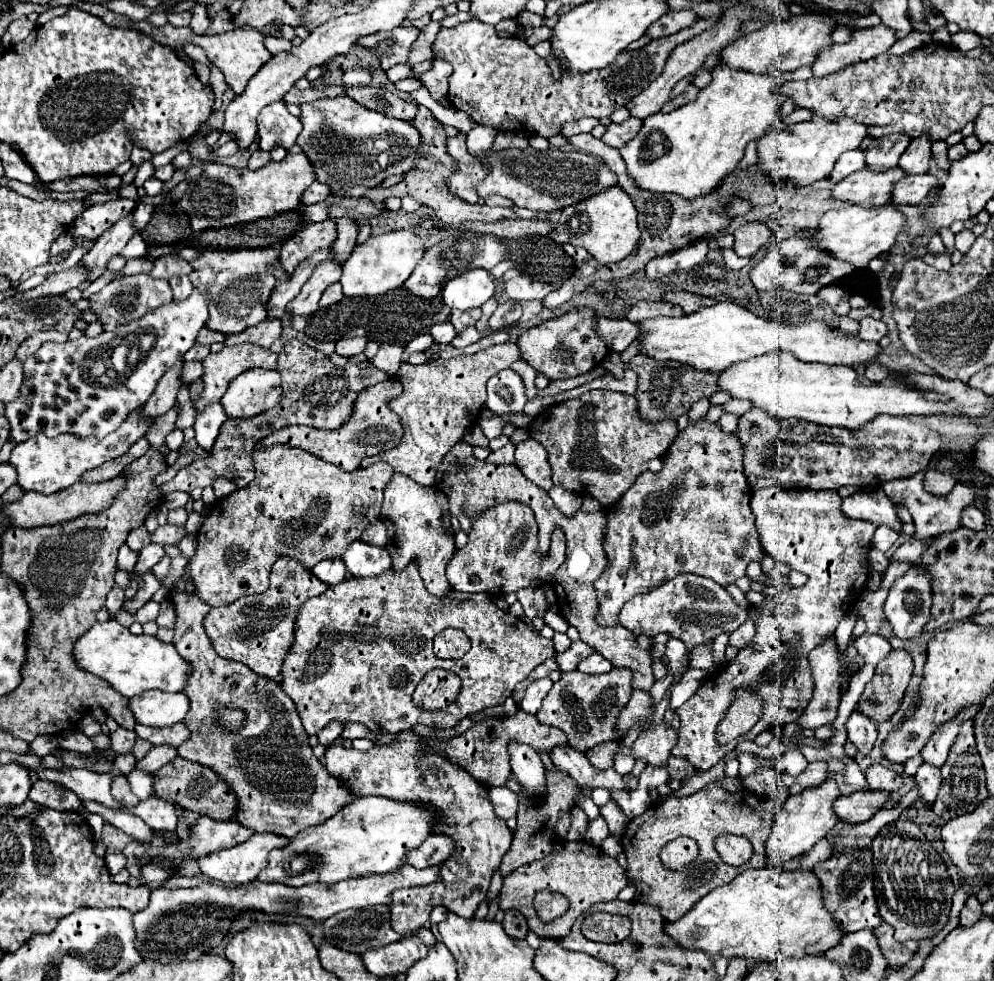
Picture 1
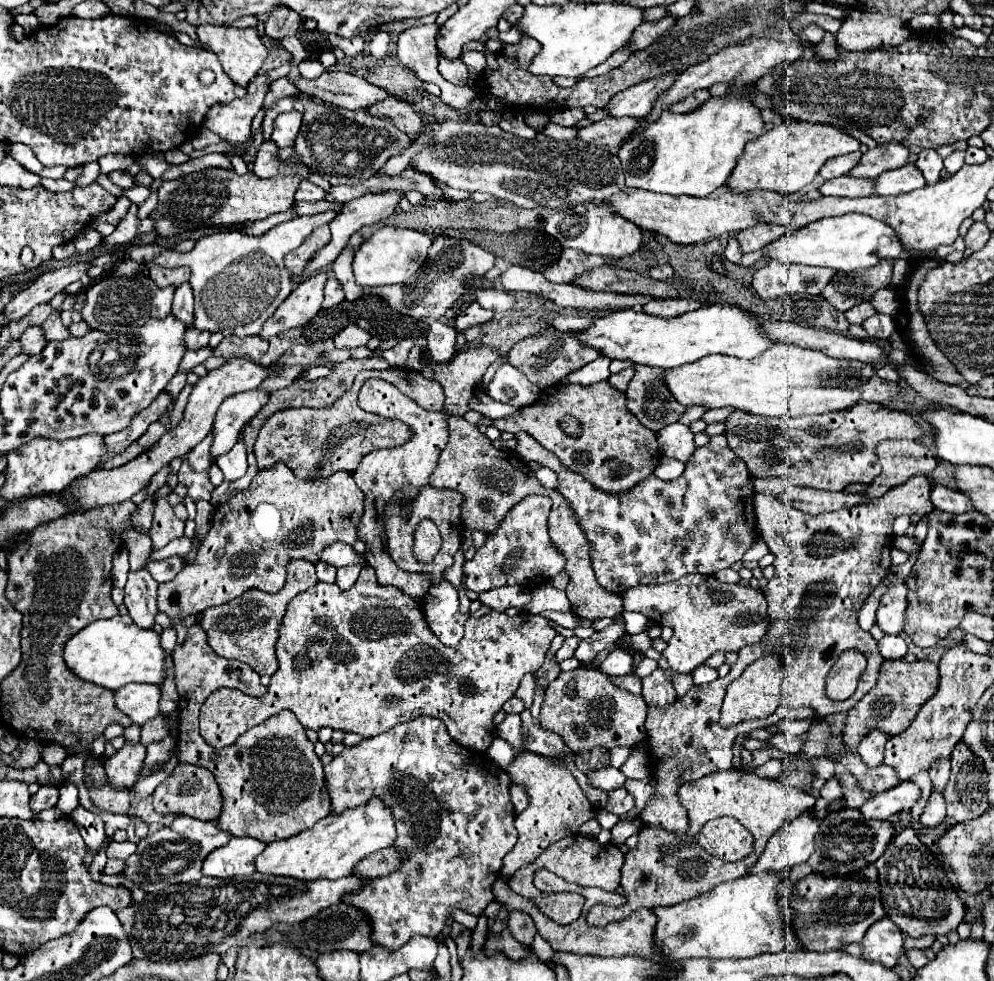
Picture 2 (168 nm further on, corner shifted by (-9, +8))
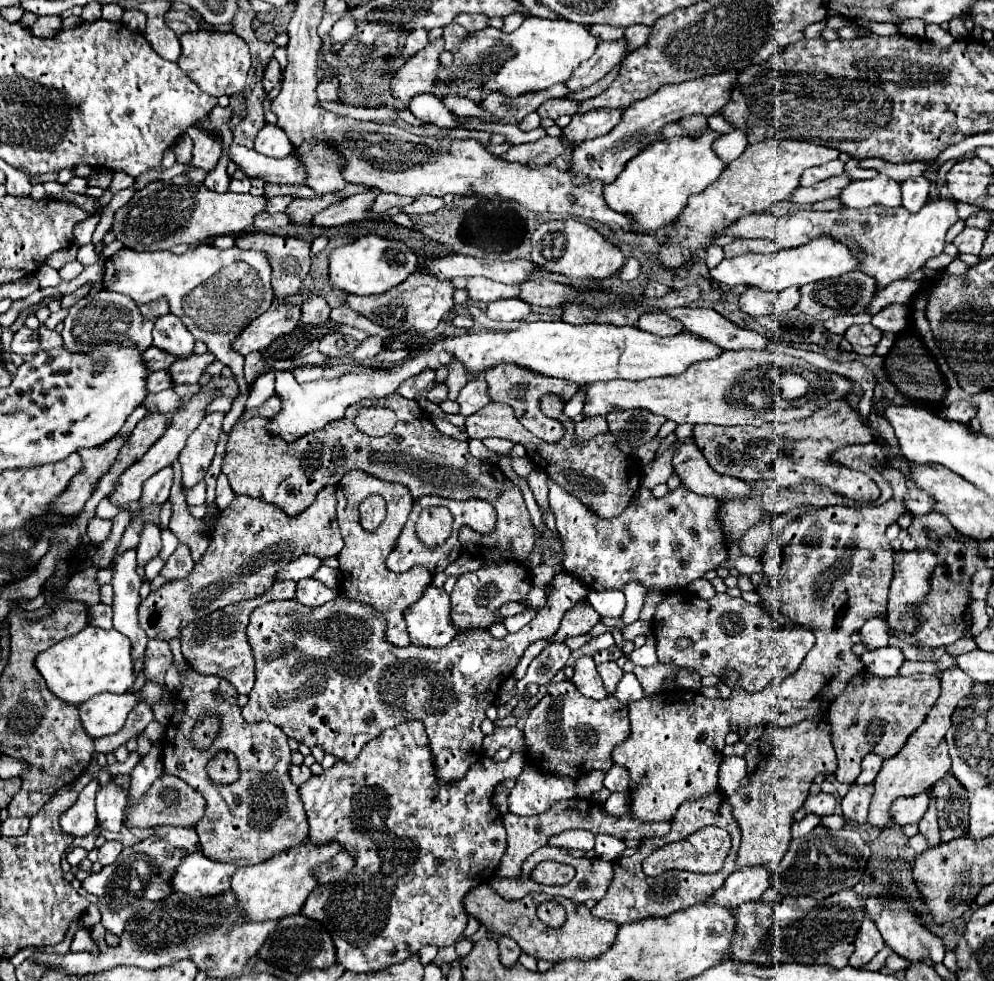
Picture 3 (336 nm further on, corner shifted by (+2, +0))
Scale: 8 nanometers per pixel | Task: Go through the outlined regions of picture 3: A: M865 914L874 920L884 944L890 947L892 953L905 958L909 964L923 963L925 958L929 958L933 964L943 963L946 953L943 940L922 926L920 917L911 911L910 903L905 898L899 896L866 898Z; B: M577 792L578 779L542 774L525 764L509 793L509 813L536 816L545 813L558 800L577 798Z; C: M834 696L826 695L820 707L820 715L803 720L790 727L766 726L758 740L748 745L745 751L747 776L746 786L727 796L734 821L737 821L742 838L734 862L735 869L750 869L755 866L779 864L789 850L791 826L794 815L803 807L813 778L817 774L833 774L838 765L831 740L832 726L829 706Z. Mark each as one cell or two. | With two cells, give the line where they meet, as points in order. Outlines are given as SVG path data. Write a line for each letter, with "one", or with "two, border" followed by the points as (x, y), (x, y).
A: one
B: one
C: one

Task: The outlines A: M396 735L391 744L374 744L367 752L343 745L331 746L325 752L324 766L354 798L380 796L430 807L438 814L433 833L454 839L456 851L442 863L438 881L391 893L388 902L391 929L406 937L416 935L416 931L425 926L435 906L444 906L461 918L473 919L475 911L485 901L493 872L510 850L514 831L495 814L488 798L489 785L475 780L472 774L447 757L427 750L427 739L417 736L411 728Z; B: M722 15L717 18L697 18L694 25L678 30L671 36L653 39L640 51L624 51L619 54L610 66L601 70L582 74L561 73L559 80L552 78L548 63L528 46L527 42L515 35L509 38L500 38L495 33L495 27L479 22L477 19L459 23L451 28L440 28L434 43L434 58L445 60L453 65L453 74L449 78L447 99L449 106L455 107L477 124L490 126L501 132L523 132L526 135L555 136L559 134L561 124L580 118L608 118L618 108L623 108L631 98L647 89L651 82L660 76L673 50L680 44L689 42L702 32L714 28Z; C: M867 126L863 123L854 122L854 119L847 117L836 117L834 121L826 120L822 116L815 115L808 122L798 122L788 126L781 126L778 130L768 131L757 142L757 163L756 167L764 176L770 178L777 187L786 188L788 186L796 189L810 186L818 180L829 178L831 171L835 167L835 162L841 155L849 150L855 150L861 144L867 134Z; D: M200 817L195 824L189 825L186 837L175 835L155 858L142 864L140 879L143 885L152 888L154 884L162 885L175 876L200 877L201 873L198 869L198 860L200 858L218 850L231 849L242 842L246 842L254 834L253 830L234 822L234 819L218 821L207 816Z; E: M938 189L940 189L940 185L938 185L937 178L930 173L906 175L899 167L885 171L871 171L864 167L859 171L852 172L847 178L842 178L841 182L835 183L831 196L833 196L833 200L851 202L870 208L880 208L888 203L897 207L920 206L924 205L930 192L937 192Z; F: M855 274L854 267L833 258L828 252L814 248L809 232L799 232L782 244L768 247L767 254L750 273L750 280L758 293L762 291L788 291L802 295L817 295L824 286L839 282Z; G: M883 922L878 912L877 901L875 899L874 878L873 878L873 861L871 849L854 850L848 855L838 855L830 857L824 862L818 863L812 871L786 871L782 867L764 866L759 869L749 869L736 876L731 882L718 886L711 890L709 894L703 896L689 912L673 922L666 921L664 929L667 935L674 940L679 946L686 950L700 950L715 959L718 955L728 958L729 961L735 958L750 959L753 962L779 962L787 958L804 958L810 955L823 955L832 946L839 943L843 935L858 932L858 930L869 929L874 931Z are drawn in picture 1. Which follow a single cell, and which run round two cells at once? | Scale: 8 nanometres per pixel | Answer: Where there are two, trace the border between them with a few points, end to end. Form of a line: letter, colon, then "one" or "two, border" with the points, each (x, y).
A: one
B: one
C: one
D: one
E: two, border (905, 175), (891, 187), (890, 202)
F: one
G: two, border (811, 871), (819, 883), (823, 904), (843, 934)

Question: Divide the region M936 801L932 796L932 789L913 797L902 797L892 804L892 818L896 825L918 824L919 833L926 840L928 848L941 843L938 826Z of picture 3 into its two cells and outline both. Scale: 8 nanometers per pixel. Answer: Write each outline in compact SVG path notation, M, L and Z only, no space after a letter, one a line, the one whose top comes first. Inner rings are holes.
M932 789L927 790L930 795L930 806L927 809L927 813L924 814L924 818L919 821L919 833L926 840L928 848L933 848L941 843L941 835L938 826L937 812L935 809L936 801L932 796Z
M923 792L913 797L902 797L892 804L892 818L896 825L918 824L930 806L929 793Z

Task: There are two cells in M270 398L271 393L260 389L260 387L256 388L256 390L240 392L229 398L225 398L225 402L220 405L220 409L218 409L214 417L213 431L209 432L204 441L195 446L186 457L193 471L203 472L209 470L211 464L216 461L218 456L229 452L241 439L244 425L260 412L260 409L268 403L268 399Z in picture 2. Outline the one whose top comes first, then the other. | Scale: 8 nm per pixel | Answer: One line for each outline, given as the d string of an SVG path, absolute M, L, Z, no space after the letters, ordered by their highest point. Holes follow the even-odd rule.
M260 387L225 398L214 417L211 460L215 462L218 456L229 452L238 443L244 425L260 412L270 398L271 393Z
M209 432L204 441L200 442L190 453L187 455L188 462L191 464L193 471L203 472L209 470L211 464L214 463L211 460L211 446L215 433Z

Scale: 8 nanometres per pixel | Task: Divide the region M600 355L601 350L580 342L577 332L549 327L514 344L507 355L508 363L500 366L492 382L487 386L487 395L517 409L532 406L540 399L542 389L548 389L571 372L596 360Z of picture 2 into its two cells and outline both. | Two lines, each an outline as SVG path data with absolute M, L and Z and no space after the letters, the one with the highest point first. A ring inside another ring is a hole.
M549 327L547 330L526 336L526 338L516 342L508 352L507 362L511 366L523 370L525 376L528 376L530 381L534 382L534 385L538 385L540 389L548 389L571 372L575 372L582 366L596 360L600 355L601 350L592 348L592 346L585 346L584 343L580 342L577 332Z
M506 363L495 373L492 382L487 386L487 395L498 402L526 408L540 399L542 389L525 376L523 370Z

